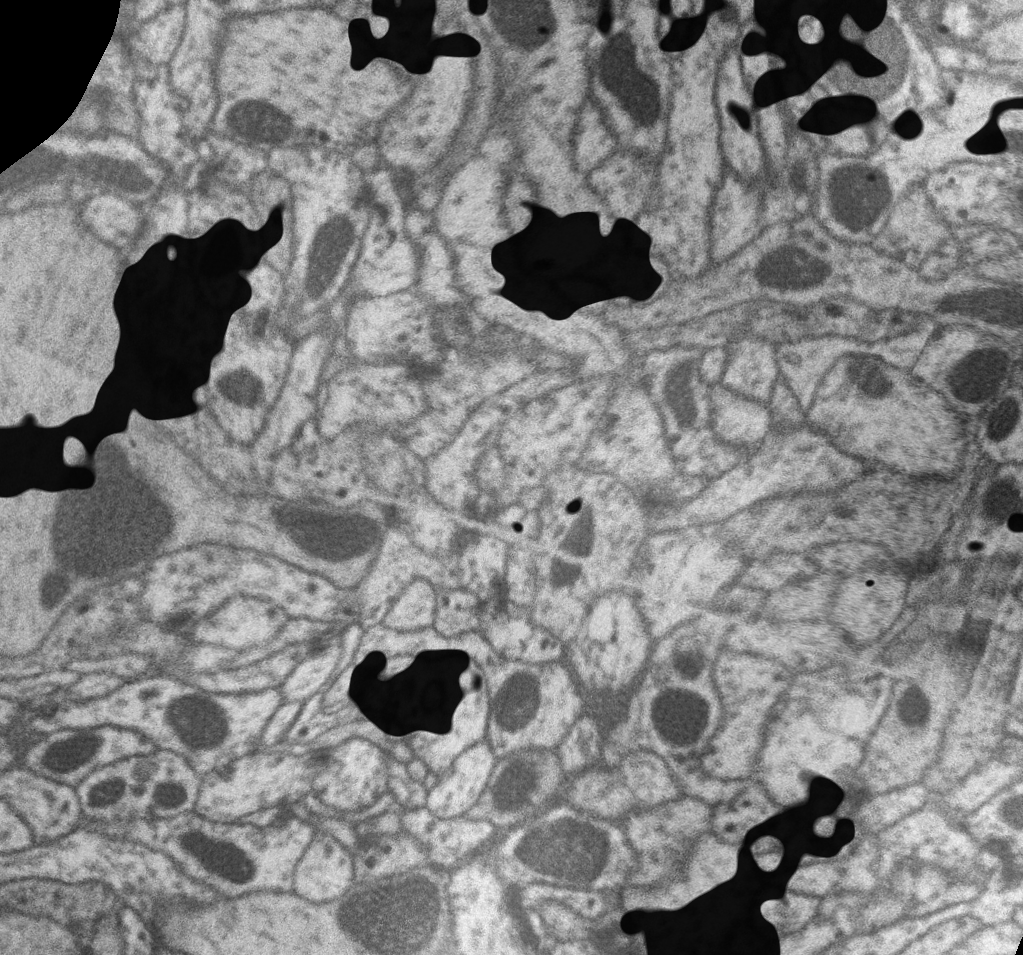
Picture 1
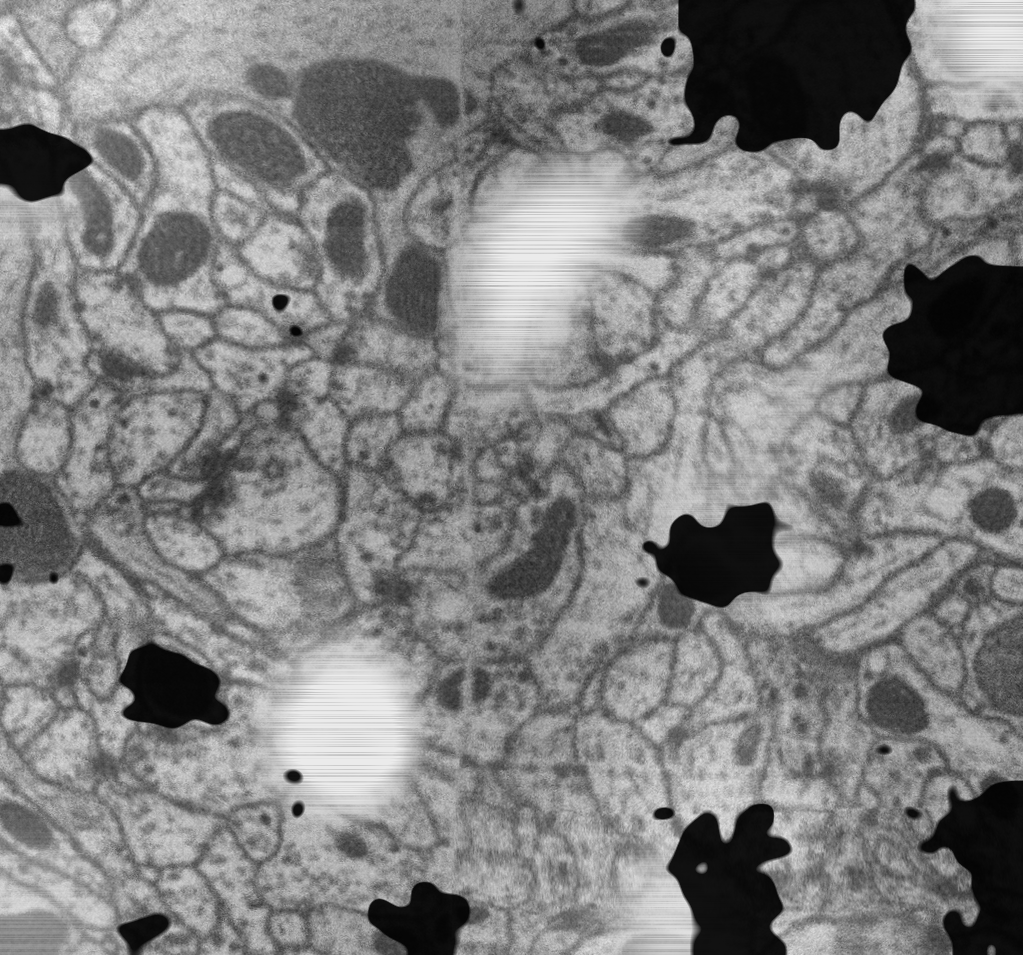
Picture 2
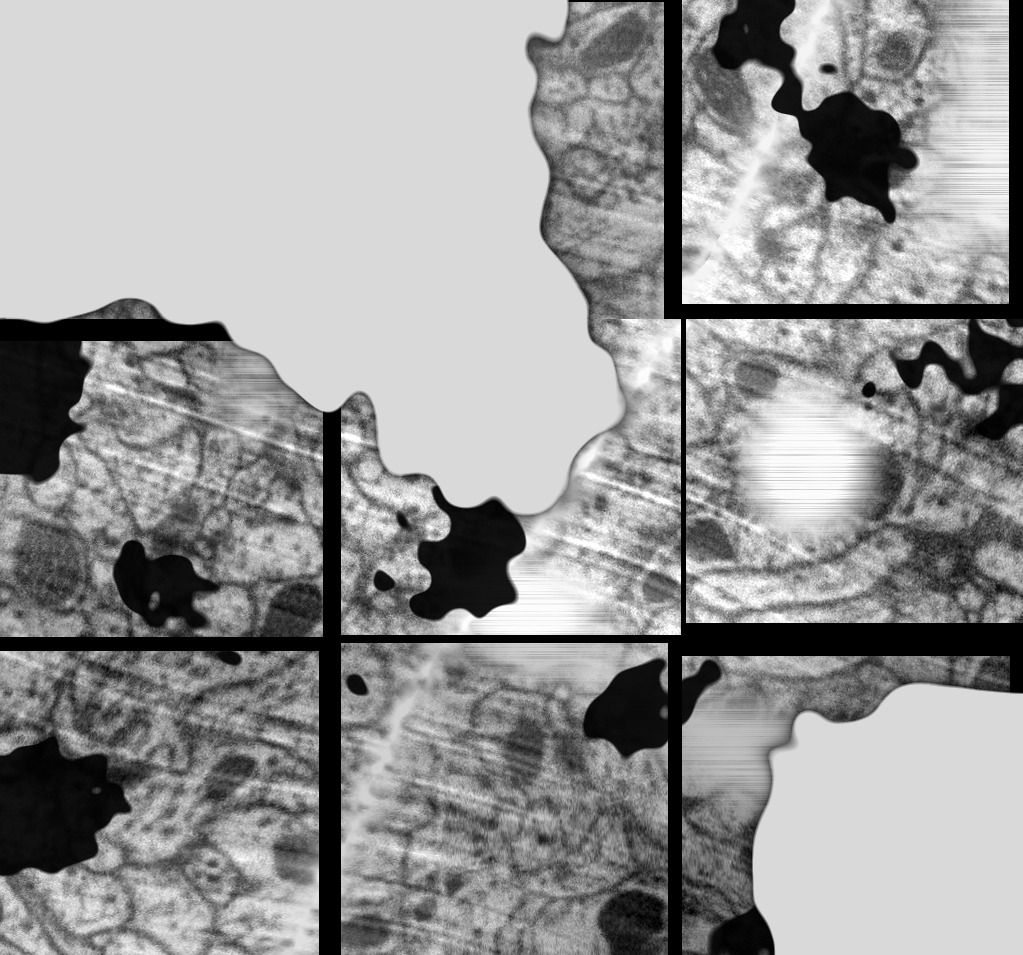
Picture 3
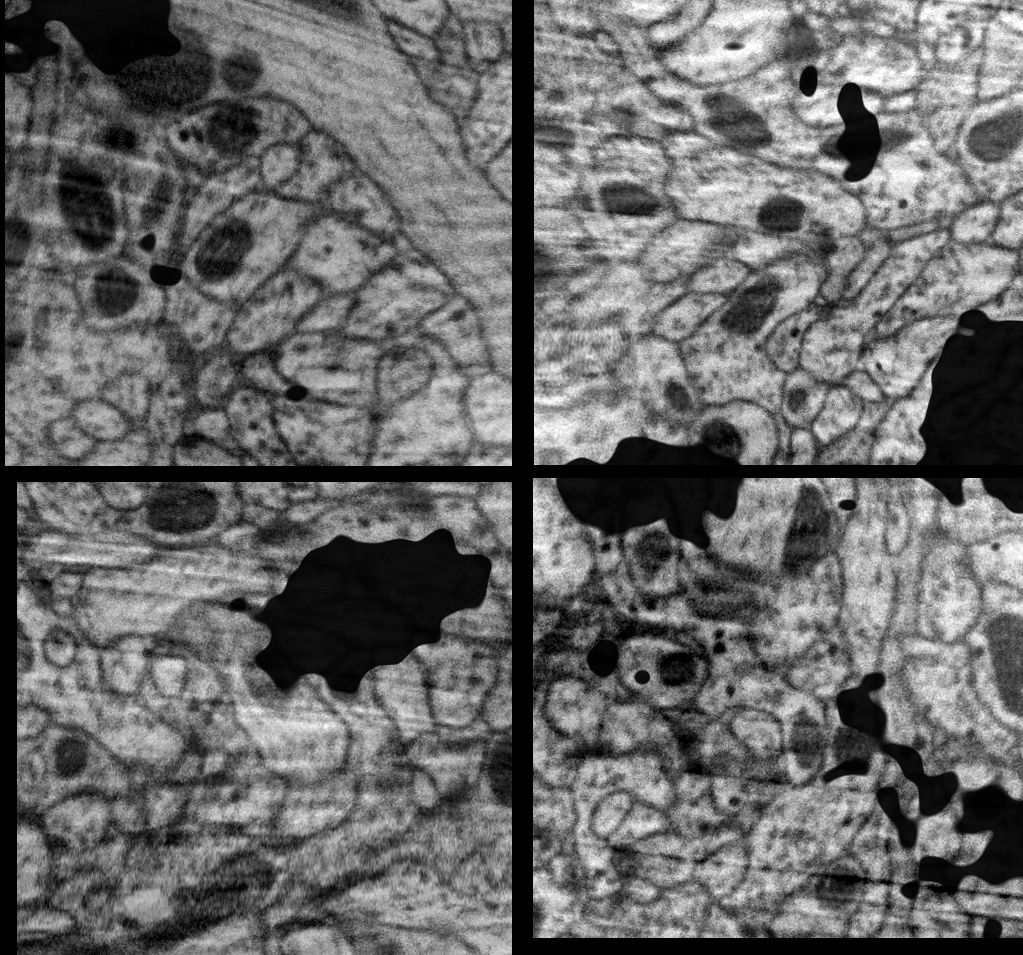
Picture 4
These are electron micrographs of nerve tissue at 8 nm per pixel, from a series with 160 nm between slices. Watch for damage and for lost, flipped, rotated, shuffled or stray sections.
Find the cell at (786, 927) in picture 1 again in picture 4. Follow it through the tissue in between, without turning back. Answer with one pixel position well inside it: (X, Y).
(841, 409)

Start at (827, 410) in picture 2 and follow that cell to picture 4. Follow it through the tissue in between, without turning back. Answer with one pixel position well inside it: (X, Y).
(718, 874)

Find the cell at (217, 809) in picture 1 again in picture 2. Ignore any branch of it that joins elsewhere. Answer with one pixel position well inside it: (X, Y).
(119, 326)

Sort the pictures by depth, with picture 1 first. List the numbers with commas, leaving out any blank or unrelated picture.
1, 2, 3, 4

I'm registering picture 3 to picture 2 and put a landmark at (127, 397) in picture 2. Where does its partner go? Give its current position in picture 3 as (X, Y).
(130, 438)

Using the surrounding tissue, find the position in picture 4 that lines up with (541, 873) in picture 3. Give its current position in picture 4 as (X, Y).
(487, 908)

